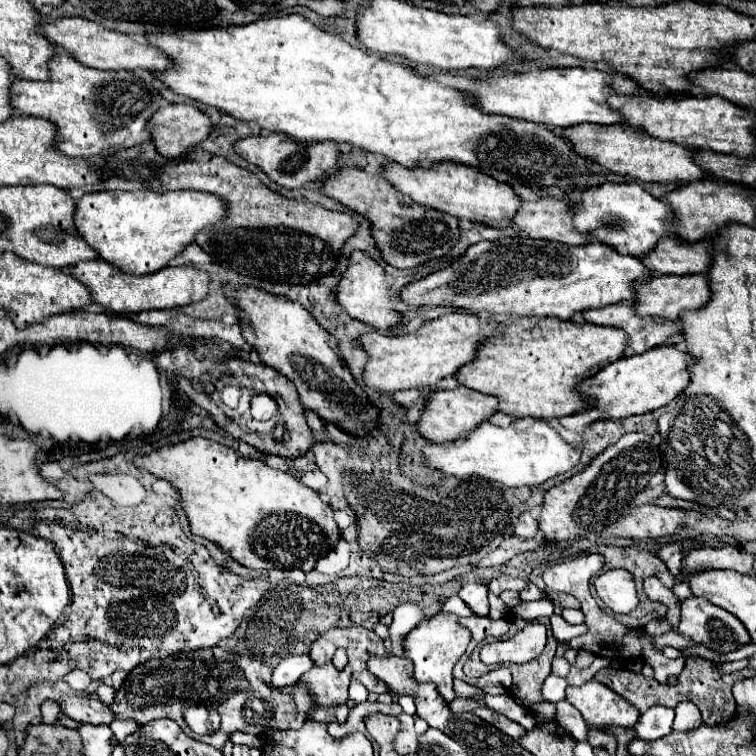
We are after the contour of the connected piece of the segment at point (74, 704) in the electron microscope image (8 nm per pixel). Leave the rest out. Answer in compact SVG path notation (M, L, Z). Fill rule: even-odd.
M77 693L77 695L63 697L61 705L67 717L81 723L111 725L115 721L113 711L105 703L101 703L95 693Z

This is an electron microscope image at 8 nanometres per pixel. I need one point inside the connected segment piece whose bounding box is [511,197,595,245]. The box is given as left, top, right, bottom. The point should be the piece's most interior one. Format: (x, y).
(547, 218)

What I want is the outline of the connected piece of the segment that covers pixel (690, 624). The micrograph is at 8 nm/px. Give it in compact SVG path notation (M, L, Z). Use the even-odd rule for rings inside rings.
M689 597L681 603L681 621L677 625L677 631L681 635L687 635L689 639L693 639L693 643L705 645L717 653L729 653L741 645L751 643L751 637L749 637L749 631L745 629L745 625L735 615L713 605L705 597Z

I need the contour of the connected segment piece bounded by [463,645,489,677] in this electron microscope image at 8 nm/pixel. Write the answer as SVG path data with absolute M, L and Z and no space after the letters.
M481 645L475 647L475 651L471 653L471 657L463 665L463 671L465 671L467 677L481 677L481 675L489 673L489 667L479 659L479 649L481 649Z

